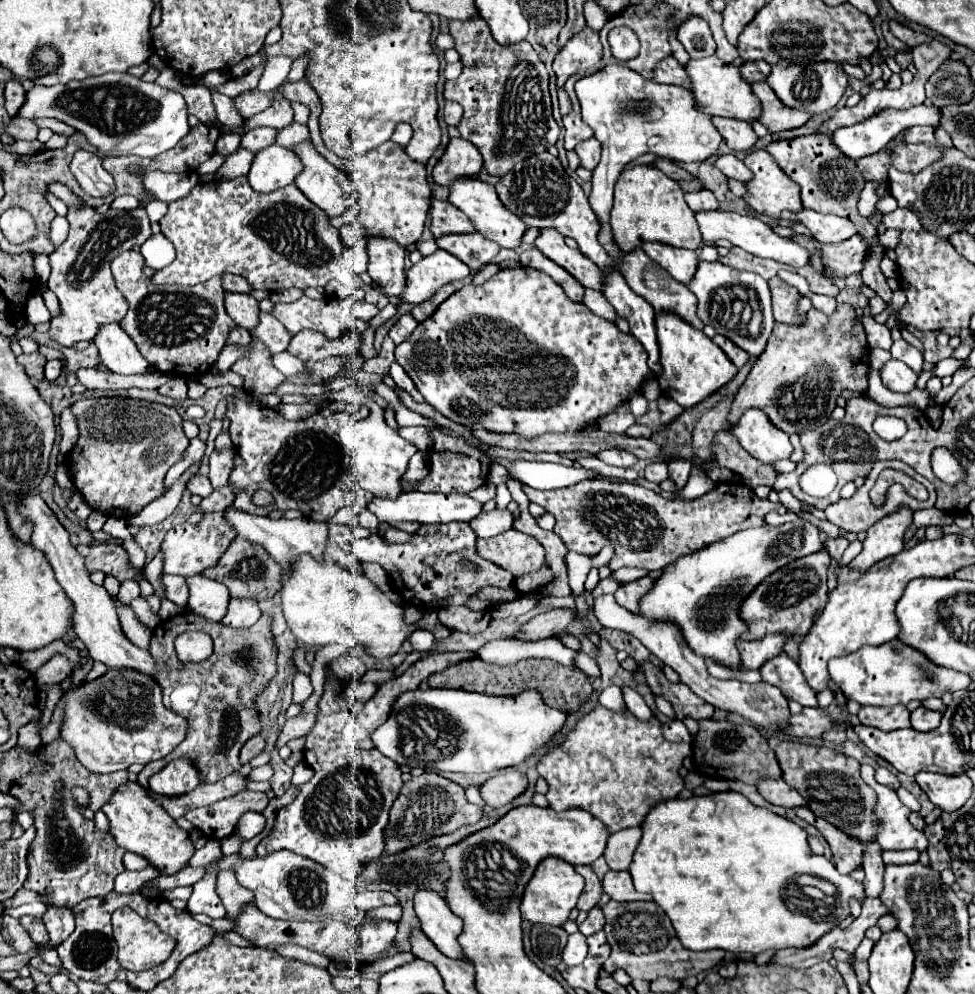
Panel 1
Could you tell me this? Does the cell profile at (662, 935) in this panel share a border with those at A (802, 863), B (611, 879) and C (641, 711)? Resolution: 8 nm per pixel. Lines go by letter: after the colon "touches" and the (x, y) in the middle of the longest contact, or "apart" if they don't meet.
A: touches (677, 936)
B: touches (630, 901)
C: apart

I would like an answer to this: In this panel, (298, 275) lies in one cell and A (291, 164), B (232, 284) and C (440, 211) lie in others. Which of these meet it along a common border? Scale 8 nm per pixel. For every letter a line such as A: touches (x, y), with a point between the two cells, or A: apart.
A: touches (265, 192)
B: touches (239, 275)
C: apart

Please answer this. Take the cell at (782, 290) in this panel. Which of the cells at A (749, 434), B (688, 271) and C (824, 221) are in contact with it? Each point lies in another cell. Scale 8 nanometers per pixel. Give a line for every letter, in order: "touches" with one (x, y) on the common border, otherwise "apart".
A: apart
B: apart
C: apart

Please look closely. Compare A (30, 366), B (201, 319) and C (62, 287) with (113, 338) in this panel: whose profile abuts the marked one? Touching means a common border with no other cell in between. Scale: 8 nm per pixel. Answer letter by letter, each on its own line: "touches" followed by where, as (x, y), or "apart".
A: apart
B: touches (136, 346)
C: touches (103, 324)

